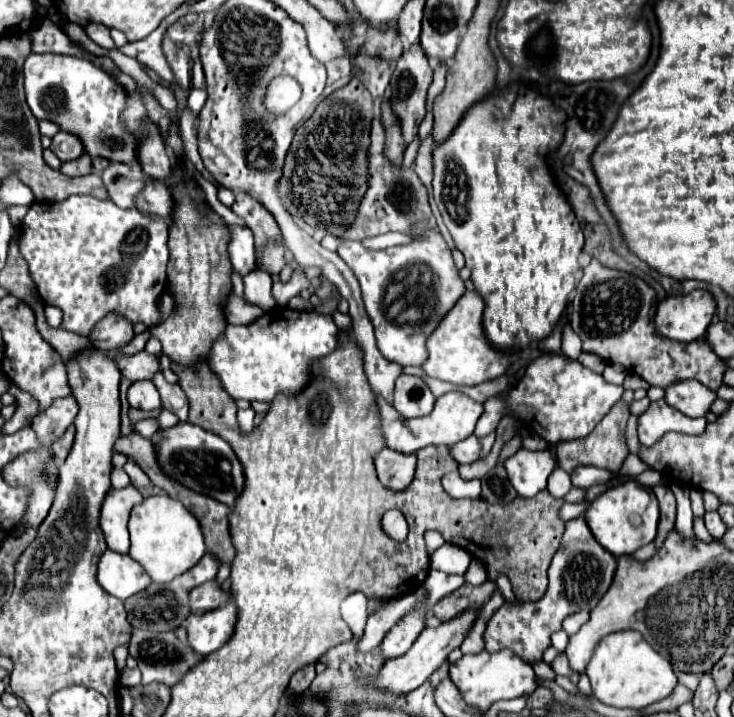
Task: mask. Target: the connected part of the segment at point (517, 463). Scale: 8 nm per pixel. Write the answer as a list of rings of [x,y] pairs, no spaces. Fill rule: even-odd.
[[[520,448],[504,462],[504,466],[508,470],[508,480],[514,490],[524,498],[532,498],[546,488],[550,470],[554,470],[554,458],[550,450],[530,452]]]

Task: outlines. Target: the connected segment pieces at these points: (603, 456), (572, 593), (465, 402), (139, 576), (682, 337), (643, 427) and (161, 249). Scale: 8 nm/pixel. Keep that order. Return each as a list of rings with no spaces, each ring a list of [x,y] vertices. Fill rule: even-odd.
[[[618,402],[614,404],[614,408],[610,410],[610,414],[606,414],[606,418],[602,418],[602,422],[596,426],[594,432],[590,432],[586,438],[574,440],[574,442],[560,442],[556,446],[558,452],[558,464],[568,474],[578,466],[598,466],[610,472],[618,472],[624,458],[628,456],[628,448],[626,448],[626,440],[624,440],[624,428],[626,428],[626,420],[628,420],[630,412],[628,412],[628,404],[626,402]]]
[[[580,516],[566,522],[566,532],[562,538],[560,550],[554,554],[548,568],[548,590],[538,602],[524,602],[520,606],[504,604],[494,612],[486,624],[486,650],[510,648],[526,662],[542,660],[544,650],[550,646],[550,634],[562,628],[562,620],[580,610],[592,610],[598,600],[606,594],[616,572],[616,558],[604,550],[592,536],[586,520]]]
[[[448,392],[448,394],[440,396],[436,400],[432,414],[416,418],[416,420],[402,418],[390,404],[386,404],[386,400],[380,394],[374,394],[374,402],[378,406],[378,414],[380,414],[380,422],[382,422],[382,436],[384,436],[386,446],[396,452],[402,452],[402,454],[412,454],[420,448],[438,446],[438,444],[454,446],[456,442],[468,438],[474,432],[474,426],[484,412],[484,406],[480,402],[472,400],[470,396],[466,396],[462,392]]]
[[[106,550],[98,562],[98,582],[108,594],[126,600],[142,592],[150,584],[150,576],[128,554]]]
[[[708,290],[666,298],[658,304],[654,318],[656,334],[684,344],[694,342],[706,334],[714,312],[716,304]]]
[[[664,400],[650,402],[648,410],[638,416],[638,438],[644,446],[654,446],[668,432],[698,436],[706,428],[706,418],[686,418]]]
[[[70,196],[62,202],[34,202],[20,226],[20,254],[28,262],[30,276],[42,300],[64,312],[64,330],[90,336],[94,326],[108,314],[116,314],[130,324],[142,322],[146,328],[162,322],[160,296],[168,283],[168,230],[158,218],[146,218],[138,210],[122,210],[112,200],[92,196]]]

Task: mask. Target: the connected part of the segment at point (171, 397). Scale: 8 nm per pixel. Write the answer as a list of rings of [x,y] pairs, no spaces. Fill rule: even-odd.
[[[160,372],[154,376],[154,384],[156,384],[156,388],[162,396],[164,408],[174,412],[180,420],[186,420],[186,416],[188,416],[188,398],[182,392],[182,388],[178,384],[168,384]]]

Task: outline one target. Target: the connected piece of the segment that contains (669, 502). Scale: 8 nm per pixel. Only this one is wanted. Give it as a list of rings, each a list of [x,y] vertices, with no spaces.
[[[656,486],[654,494],[660,502],[660,524],[658,524],[658,534],[656,534],[656,548],[662,548],[662,542],[666,540],[666,536],[672,532],[674,528],[674,520],[676,520],[676,500],[674,494],[668,486]]]

